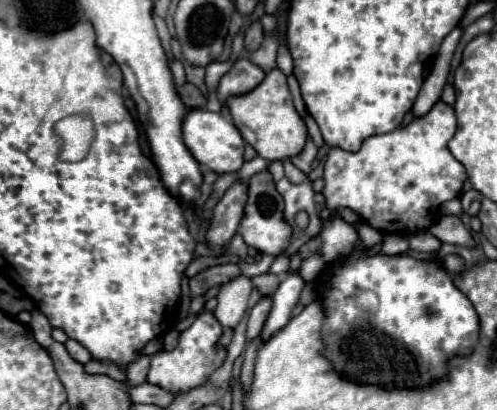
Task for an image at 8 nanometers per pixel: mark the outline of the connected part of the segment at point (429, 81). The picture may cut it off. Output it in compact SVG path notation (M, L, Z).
M450 31L436 55L436 61L434 61L434 67L430 71L430 75L426 77L418 97L416 97L416 103L412 107L414 115L420 117L420 115L426 115L434 103L440 99L440 93L446 85L446 77L448 77L448 71L450 71L450 61L452 61L452 55L456 51L456 45L462 37L462 31Z

